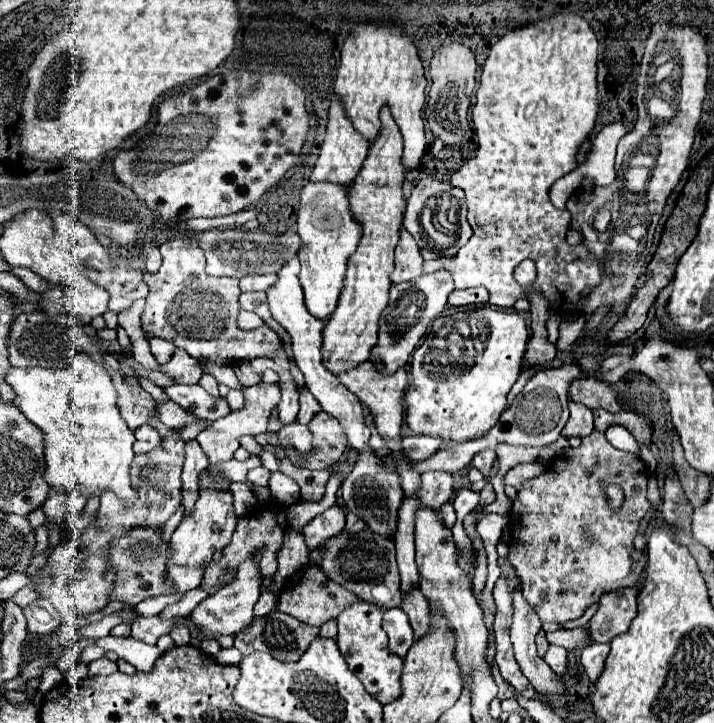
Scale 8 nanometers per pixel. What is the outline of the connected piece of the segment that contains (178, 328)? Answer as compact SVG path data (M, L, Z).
M173 238L161 246L163 264L157 274L145 274L149 296L141 326L147 334L161 336L175 342L195 360L217 362L235 366L241 360L253 360L263 354L279 350L279 336L263 324L255 330L241 330L237 326L239 306L239 280L237 278L213 278L205 274L205 254L191 238Z

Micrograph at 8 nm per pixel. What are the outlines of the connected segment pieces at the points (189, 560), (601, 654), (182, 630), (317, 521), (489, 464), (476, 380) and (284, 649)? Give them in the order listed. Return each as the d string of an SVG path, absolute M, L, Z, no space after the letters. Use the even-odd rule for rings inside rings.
M201 476L201 490L199 490L199 498L195 502L195 510L181 520L179 528L173 532L171 540L169 540L169 548L171 554L167 558L167 568L165 568L165 578L169 580L169 588L171 594L175 592L189 592L193 588L199 588L203 572L207 568L207 564L211 562L213 554L217 548L225 548L231 542L231 536L235 532L237 526L237 518L233 514L233 500L231 494L225 492L215 492L215 490L207 490L205 486L211 484L211 480Z
M591 644L581 652L581 664L591 682L595 682L605 666L605 658L609 654L609 644Z
M179 624L179 626L175 626L175 630L171 632L171 638L175 640L175 644L177 646L185 646L185 644L189 644L189 630L187 630L187 626L185 624Z
M331 506L327 508L323 514L315 516L305 528L305 542L307 546L313 550L317 546L321 546L325 540L329 540L331 536L339 534L345 526L345 510L339 506Z
M483 450L481 454L477 454L477 456L473 458L473 466L479 468L485 476L489 476L489 472L491 472L491 468L493 468L493 464L495 464L495 458L497 458L497 454L495 454L493 450Z
M481 304L469 306L465 312L451 316L439 316L411 356L411 380L405 390L405 422L413 434L439 436L443 446L485 436L507 408L507 394L523 368L527 340L529 330L525 326L525 318L515 310Z
M271 610L267 616L253 620L249 628L241 630L235 636L235 648L239 648L241 654L245 656L251 652L267 652L281 662L297 662L297 658L301 658L301 654L309 648L309 642L313 642L313 638L317 636L319 636L319 628L307 626L297 618L281 614L279 610Z

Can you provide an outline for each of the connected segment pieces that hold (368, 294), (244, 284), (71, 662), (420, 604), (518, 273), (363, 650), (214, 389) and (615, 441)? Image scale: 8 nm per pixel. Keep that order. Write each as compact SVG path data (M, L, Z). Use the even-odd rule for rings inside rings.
M387 108L381 110L381 122L381 134L369 146L369 154L363 162L361 174L353 182L353 188L349 188L349 210L353 218L361 224L363 236L357 250L347 262L345 284L341 288L337 310L323 328L323 366L333 374L343 374L349 368L355 368L361 362L369 360L369 350L377 342L379 316L389 302L389 274L393 272L393 250L399 240L405 212L405 196L401 190L405 180L405 168L401 166L403 138Z
M265 274L265 276L245 276L241 278L241 290L257 290L257 292L267 292L269 286L273 286L273 282L277 282L275 276Z
M83 638L77 642L74 642L71 646L64 650L63 655L57 660L55 666L57 666L61 672L75 666L77 661L80 659L82 648L86 645L94 643L95 640L91 638Z
M413 588L403 596L403 612L409 616L409 622L415 632L415 640L423 638L429 632L429 604L419 588Z
M523 260L517 268L515 268L515 280L521 284L521 286L529 286L533 284L535 280L535 262L533 260Z
M365 600L351 604L337 618L337 624L339 624L337 646L343 654L349 670L361 680L365 690L385 706L385 704L393 702L397 696L401 696L403 660L387 648L387 634L381 628L381 616L383 616L383 610Z
M203 373L198 384L205 389L205 391L208 391L212 396L220 397L219 391L218 391L218 382L215 378L212 376L209 376L209 374Z
M611 426L605 432L605 437L615 448L619 448L623 452L639 454L639 444L637 444L637 440L633 438L633 434L627 428L623 428L623 426Z

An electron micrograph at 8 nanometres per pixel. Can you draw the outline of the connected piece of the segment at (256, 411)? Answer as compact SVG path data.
M259 382L255 386L245 388L243 390L243 396L245 396L245 406L241 410L235 410L235 412L227 414L225 418L215 420L209 428L205 428L203 432L199 432L199 436L197 436L197 442L199 442L201 450L209 458L207 474L217 474L217 468L215 466L219 462L225 462L225 460L231 460L233 458L233 452L239 448L239 442L237 442L239 436L245 436L245 434L257 436L257 434L265 434L267 432L267 424L269 424L269 418L271 418L271 410L279 404L281 390L279 390L277 384Z

